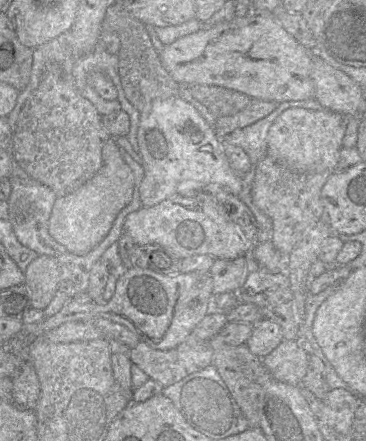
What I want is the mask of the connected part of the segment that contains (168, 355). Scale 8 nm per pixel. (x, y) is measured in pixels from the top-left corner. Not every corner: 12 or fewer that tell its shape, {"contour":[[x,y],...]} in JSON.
{"contour":[[210,341],[145,342],[132,363],[163,387],[211,365]]}

